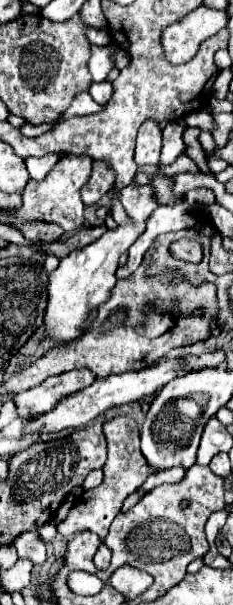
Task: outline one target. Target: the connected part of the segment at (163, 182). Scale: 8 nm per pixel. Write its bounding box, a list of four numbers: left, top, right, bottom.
[152,176,184,206]

